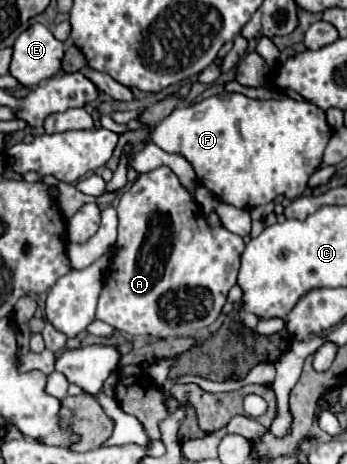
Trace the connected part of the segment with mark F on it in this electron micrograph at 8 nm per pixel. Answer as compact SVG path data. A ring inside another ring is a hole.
M223 93L185 109L177 107L153 127L151 139L167 153L181 153L193 165L199 183L211 189L219 201L239 209L253 209L267 205L279 195L295 199L305 193L307 181L321 163L323 149L331 139L331 127L325 121L325 113L305 101L293 101L289 97L281 101L257 101L241 93Z

